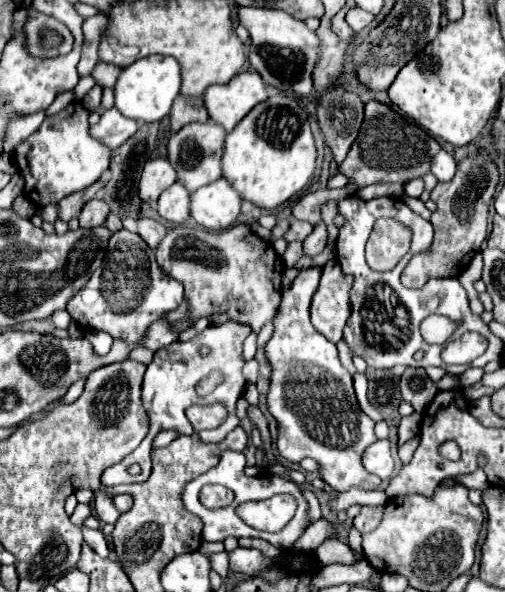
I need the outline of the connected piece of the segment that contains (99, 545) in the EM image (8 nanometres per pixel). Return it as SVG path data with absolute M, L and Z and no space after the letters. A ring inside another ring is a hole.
M80 525L82 529L82 535L84 539L90 543L90 547L100 555L100 557L108 557L110 551L108 551L108 545L106 545L106 539L104 539L104 533L102 531L94 531L94 529L88 529L86 525Z

